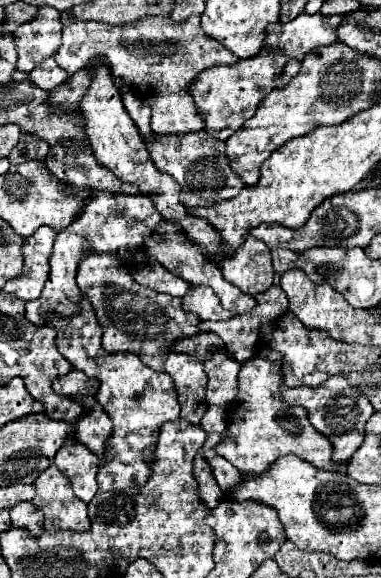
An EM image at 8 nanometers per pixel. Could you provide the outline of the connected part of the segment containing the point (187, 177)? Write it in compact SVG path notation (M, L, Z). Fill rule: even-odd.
M206 130L192 132L192 134L166 134L166 136L152 136L146 140L146 148L150 150L150 156L158 170L170 174L182 188L180 202L186 208L200 206L200 200L206 202L220 202L226 198L234 198L242 188L242 180L232 172L228 158L224 154L224 142L218 142L216 138L210 138Z

